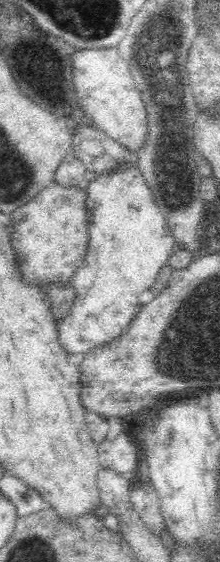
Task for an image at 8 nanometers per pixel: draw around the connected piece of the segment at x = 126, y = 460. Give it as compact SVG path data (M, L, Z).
M118 434L112 441L104 438L102 443L95 444L99 464L111 468L116 473L133 476L136 473L138 448L132 434Z

